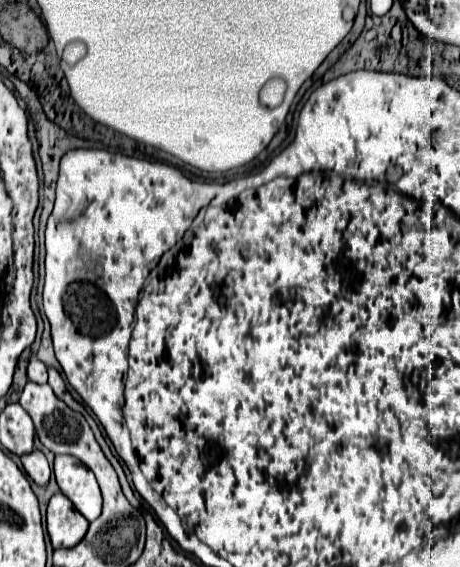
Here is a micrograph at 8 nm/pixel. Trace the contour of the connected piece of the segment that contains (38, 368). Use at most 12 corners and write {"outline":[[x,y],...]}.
{"outline":[[37,357],[29,361],[27,375],[33,383],[47,383],[47,365]]}

